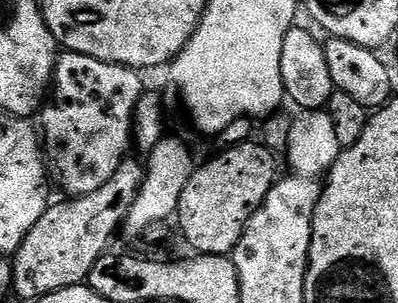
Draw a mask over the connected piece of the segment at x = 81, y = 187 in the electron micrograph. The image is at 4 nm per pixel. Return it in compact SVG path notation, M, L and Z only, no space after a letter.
M64 52L57 57L54 81L39 111L38 126L47 157L50 162L52 157L60 173L65 195L79 196L102 188L129 157L136 105L146 93L140 78L130 66L103 62L94 56Z

